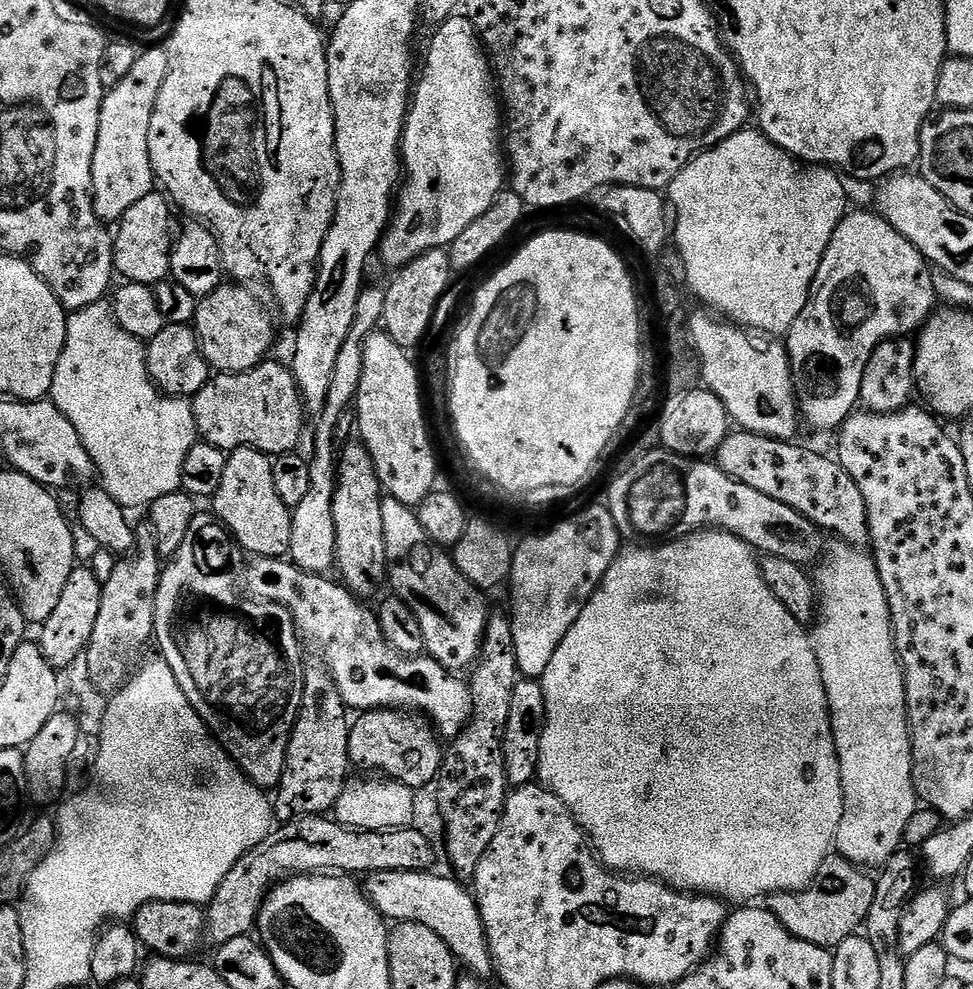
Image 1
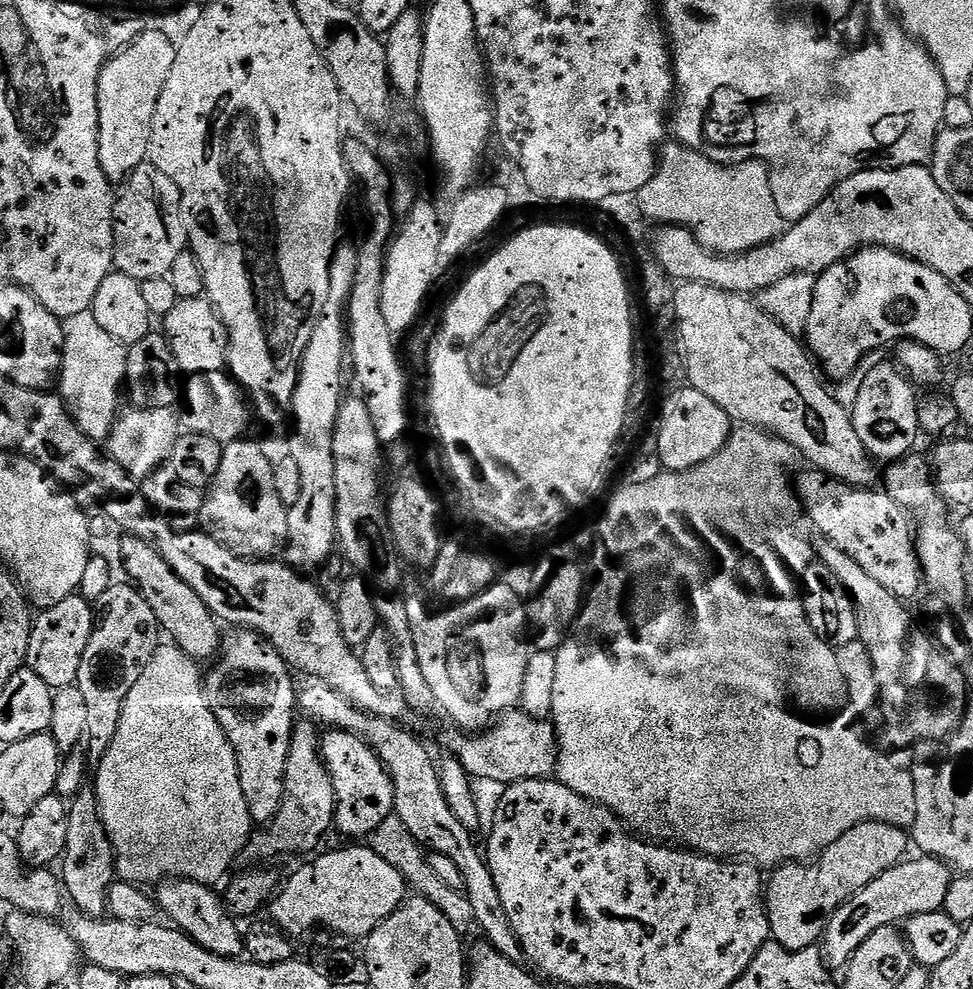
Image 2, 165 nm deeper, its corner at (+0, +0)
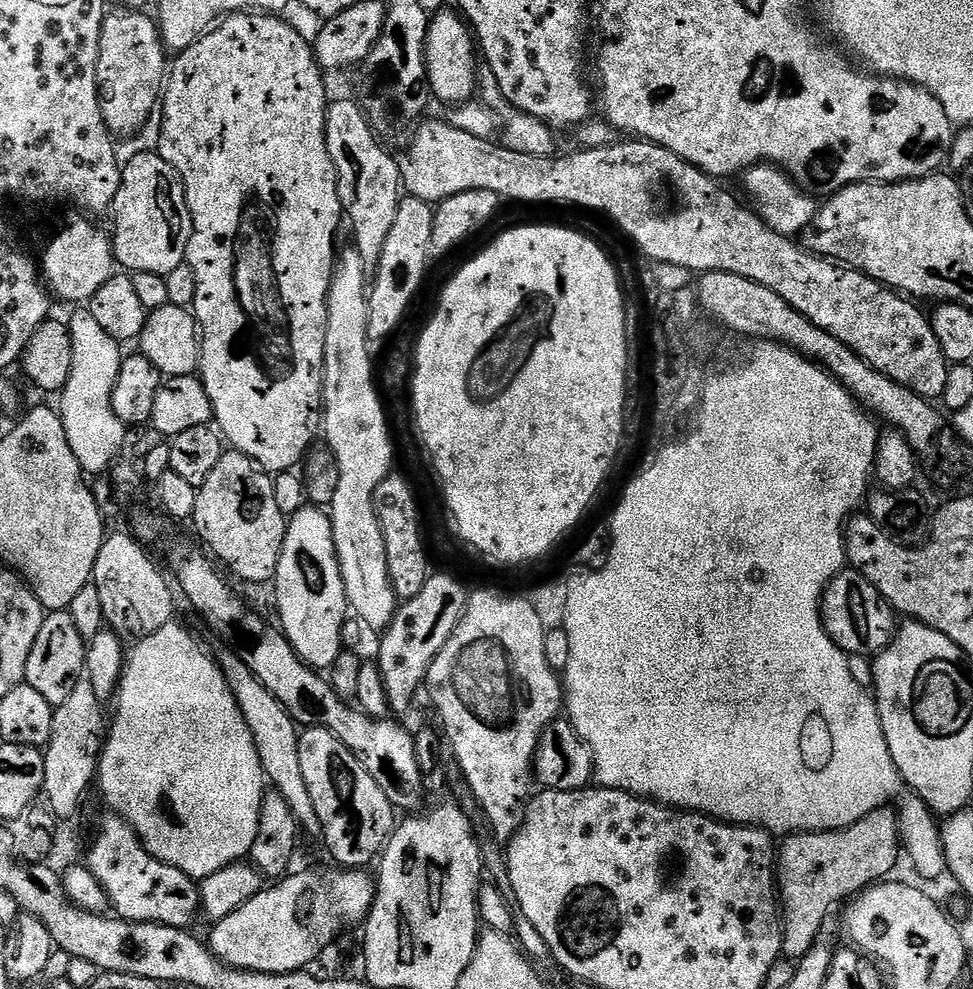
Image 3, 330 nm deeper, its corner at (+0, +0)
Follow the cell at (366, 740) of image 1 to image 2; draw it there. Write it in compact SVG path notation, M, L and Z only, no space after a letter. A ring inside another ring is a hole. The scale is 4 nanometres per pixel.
M339 730L323 733L320 754L332 775L336 791L335 831L345 832L348 836L371 837L372 832L378 830L378 826L382 826L388 816L393 815L396 806L394 782L388 767L361 736Z

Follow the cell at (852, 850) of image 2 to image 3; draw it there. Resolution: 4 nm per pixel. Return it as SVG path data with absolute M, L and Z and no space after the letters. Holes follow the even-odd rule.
M888 806L876 808L866 814L866 818L836 832L797 832L783 837L778 848L778 904L782 909L782 952L789 961L799 962L821 939L820 927L835 904L843 905L859 896L865 888L891 877L888 875L895 870L900 856L902 860L900 821L892 810Z

